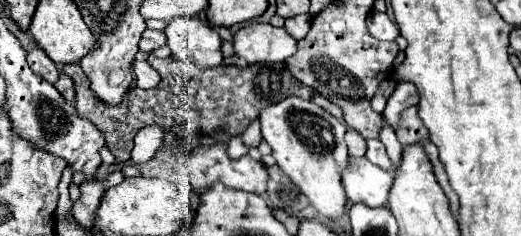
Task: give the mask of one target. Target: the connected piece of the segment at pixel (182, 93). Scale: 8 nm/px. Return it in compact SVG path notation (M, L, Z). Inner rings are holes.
M150 54L150 66L160 74L160 84L152 90L130 88L124 96L124 104L120 106L104 106L104 102L96 102L92 92L88 90L88 78L78 64L66 64L62 70L76 84L76 112L80 118L92 122L102 134L116 158L116 164L126 164L130 160L130 152L134 146L134 136L138 130L150 124L158 124L164 128L164 144L162 146L186 146L194 144L200 134L208 134L216 126L220 126L228 136L242 134L246 126L258 118L258 112L264 106L280 102L288 94L298 96L298 80L288 72L286 64L250 64L250 66L226 66L218 64L214 68L198 68L196 64L184 64L178 58L156 58ZM188 122L190 136L178 140L170 128L176 124Z

